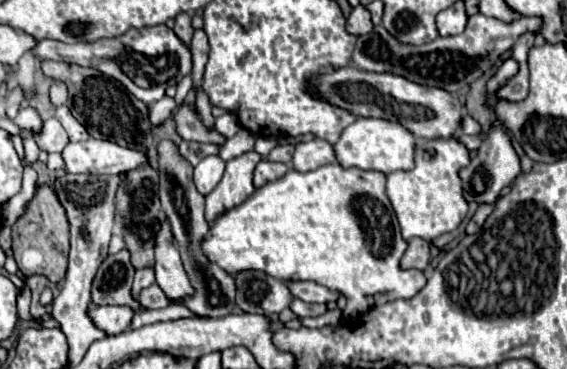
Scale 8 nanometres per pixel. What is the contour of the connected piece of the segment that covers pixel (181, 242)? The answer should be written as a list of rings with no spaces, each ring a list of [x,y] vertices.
[[[162,141],[158,147],[158,171],[160,171],[160,201],[162,211],[168,215],[172,223],[172,231],[178,243],[178,251],[182,255],[184,271],[194,289],[192,295],[184,297],[184,305],[198,315],[228,315],[234,311],[234,281],[232,277],[220,269],[214,261],[206,257],[202,251],[202,241],[208,239],[210,225],[204,219],[204,197],[196,191],[192,183],[192,167],[178,153],[178,147],[170,141]]]

